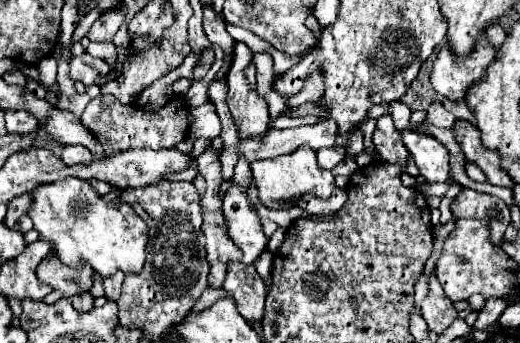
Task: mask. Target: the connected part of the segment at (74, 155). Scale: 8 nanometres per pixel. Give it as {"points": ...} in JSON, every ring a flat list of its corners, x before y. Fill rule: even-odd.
{"points":[[66,145,62,151,62,161,70,167,70,165,86,165,92,159,90,151,82,145]]}

